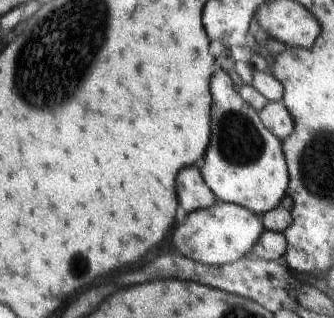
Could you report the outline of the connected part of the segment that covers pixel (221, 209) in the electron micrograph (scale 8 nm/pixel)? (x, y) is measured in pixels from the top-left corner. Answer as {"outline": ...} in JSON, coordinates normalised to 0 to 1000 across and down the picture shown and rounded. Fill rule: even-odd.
{"outline":[[[650,623],[635,648],[563,673],[557,704],[521,723],[515,761],[533,792],[545,792],[575,818],[623,836],[677,836],[728,805],[746,805],[790,723],[790,708],[772,692],[769,673],[737,660],[728,648],[665,635]]]}

